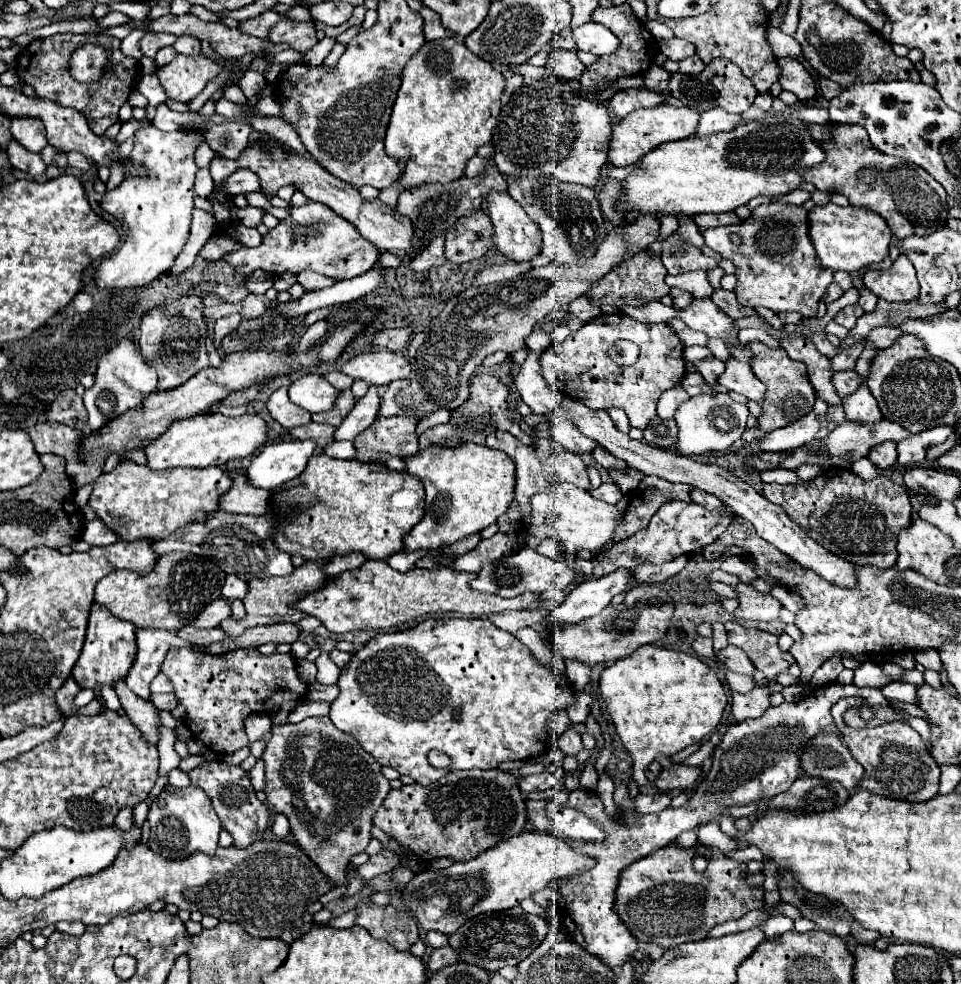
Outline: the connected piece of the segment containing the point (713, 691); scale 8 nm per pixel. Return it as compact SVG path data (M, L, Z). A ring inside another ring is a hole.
M652 644L604 668L598 682L606 712L633 762L632 779L647 786L646 768L658 756L672 756L710 734L726 708L726 694L716 672L700 658Z

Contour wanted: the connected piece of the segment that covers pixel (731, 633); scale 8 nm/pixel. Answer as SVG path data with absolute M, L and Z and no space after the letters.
M726 624L726 632L728 644L742 648L764 678L776 678L778 674L786 672L794 662L788 652L782 652L778 648L778 638L768 632L744 628L740 624Z

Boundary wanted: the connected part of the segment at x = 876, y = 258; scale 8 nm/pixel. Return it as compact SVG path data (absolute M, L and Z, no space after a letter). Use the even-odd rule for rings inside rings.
M828 202L826 206L816 206L810 210L810 238L818 252L824 268L856 272L872 262L882 262L888 258L888 246L892 240L892 230L886 220L874 214L870 208L836 206Z

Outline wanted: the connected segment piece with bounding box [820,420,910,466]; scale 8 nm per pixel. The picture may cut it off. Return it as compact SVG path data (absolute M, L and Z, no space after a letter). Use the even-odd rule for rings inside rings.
M880 420L876 424L858 424L858 422L842 422L838 424L826 438L820 442L826 444L828 452L832 454L832 464L838 466L842 458L860 460L864 458L870 448L878 446L880 442L902 442L910 436L904 426L898 426L890 420Z

